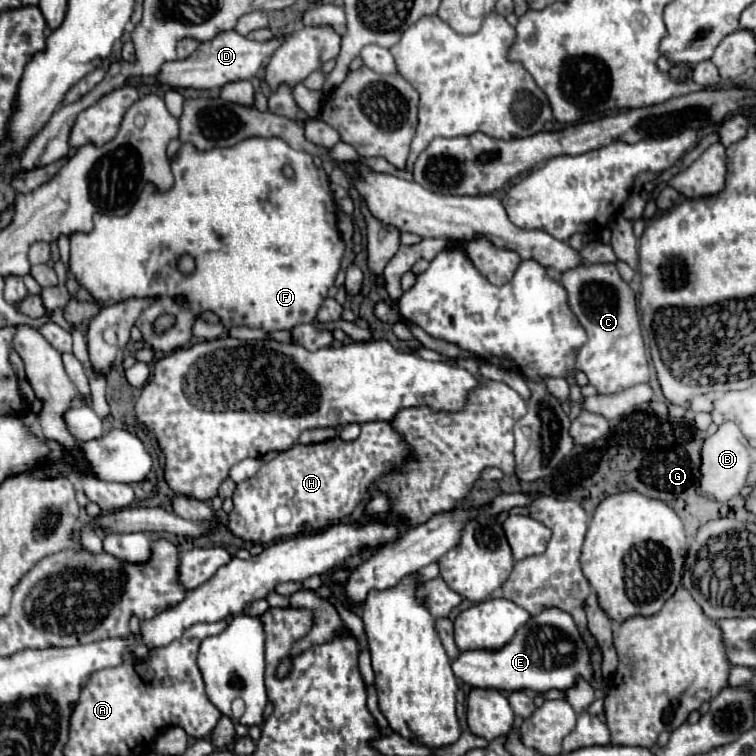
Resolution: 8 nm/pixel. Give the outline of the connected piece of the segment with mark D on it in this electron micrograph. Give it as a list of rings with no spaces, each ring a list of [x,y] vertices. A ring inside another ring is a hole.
[[[220,31],[214,39],[204,41],[198,45],[198,49],[182,61],[170,61],[164,63],[156,75],[156,81],[162,85],[168,85],[172,89],[220,89],[222,85],[230,81],[240,79],[254,79],[264,63],[266,57],[270,57],[278,49],[278,39],[274,37],[268,43],[250,41],[238,31]]]

